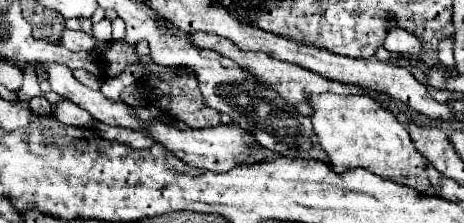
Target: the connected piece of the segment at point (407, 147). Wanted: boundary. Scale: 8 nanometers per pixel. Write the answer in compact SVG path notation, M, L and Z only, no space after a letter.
M325 93L311 95L309 101L315 107L311 121L319 137L319 145L329 155L329 165L335 173L345 173L349 169L363 167L379 177L411 187L419 195L431 193L431 183L425 173L429 161L419 155L409 133L391 111L383 109L377 101L367 95Z

